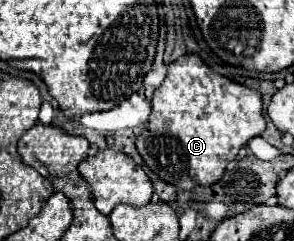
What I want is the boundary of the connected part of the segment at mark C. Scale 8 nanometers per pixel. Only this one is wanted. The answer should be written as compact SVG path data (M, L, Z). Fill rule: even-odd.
M184 55L168 67L164 83L154 91L148 129L136 137L136 149L158 179L192 191L198 185L218 183L226 163L234 161L240 149L264 129L266 119L258 91L214 73L198 55Z

